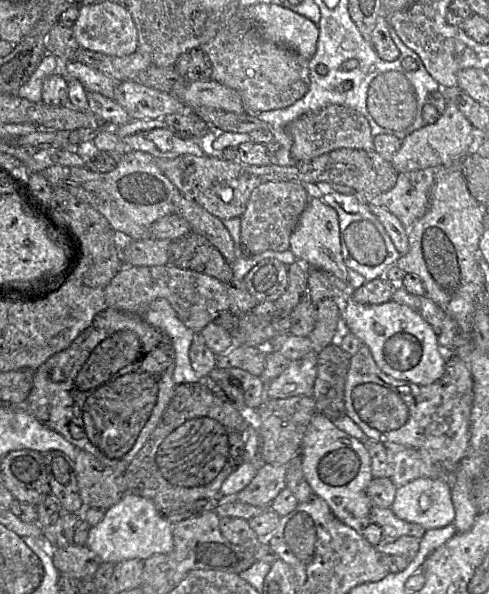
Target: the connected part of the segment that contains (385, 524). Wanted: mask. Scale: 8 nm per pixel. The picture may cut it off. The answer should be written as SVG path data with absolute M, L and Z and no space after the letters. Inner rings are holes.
M372 507L370 519L382 529L383 538L381 543L389 543L402 536L422 538L426 532L426 529L422 526L398 518L391 508Z

